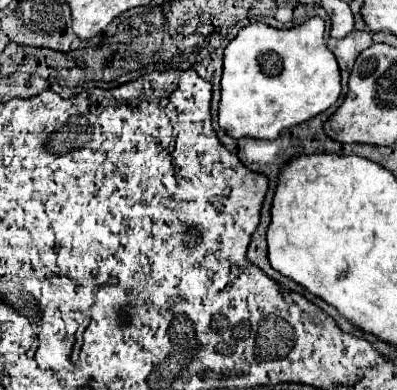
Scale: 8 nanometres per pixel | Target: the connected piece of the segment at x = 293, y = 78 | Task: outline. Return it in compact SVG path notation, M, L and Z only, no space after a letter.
M320 16L284 30L254 22L242 28L224 50L218 124L232 138L278 138L282 130L330 108L340 92L338 62L326 46Z

